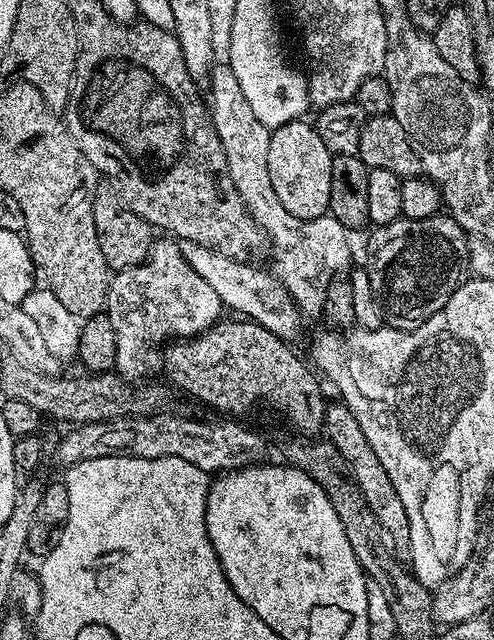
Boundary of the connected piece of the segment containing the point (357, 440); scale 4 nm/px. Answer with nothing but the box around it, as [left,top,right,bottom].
[324,403,410,558]

